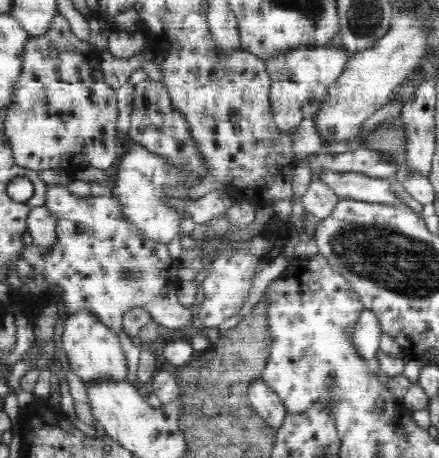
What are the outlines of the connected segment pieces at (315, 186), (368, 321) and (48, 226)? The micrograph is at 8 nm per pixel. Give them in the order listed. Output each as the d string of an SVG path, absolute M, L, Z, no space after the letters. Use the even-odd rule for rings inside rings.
M312 178L305 194L301 196L306 213L319 219L328 218L340 199L327 184L317 178Z
M365 309L360 312L355 327L351 330L352 348L364 361L375 358L379 349L381 324L374 312Z
M36 206L26 216L27 232L32 235L32 245L38 245L43 256L52 252L52 246L58 242L56 219L45 206Z

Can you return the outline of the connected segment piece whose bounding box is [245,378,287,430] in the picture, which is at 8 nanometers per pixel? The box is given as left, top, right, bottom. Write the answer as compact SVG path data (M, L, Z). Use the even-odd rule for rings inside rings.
M264 380L253 381L248 387L249 406L260 415L266 424L278 430L286 418L287 412L282 399L269 387Z

